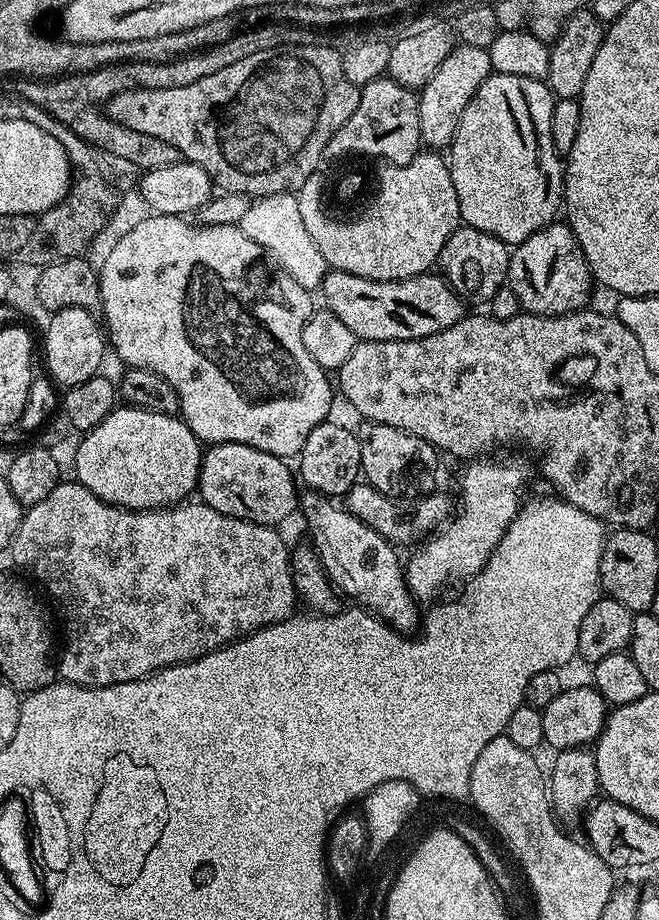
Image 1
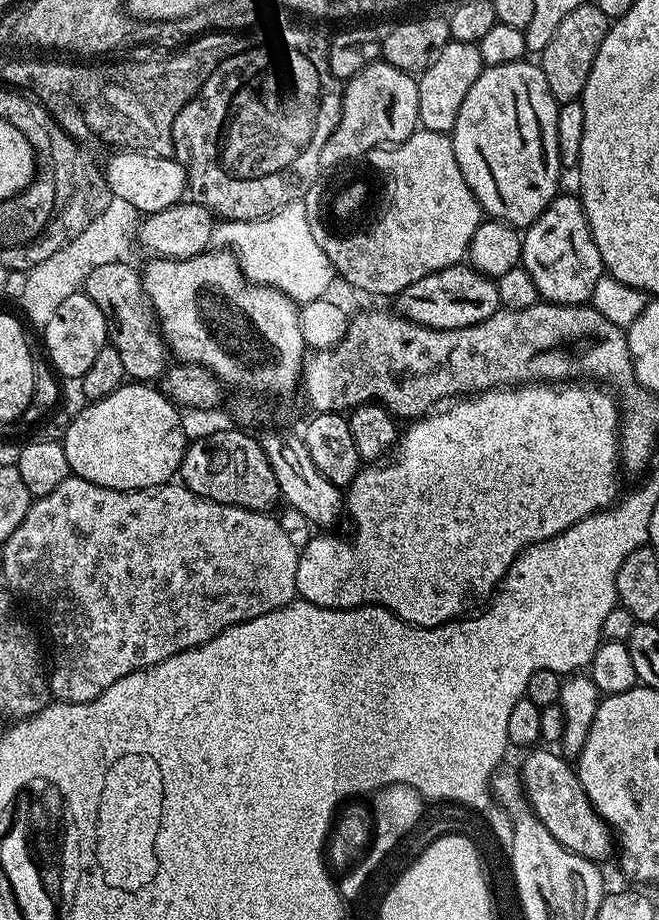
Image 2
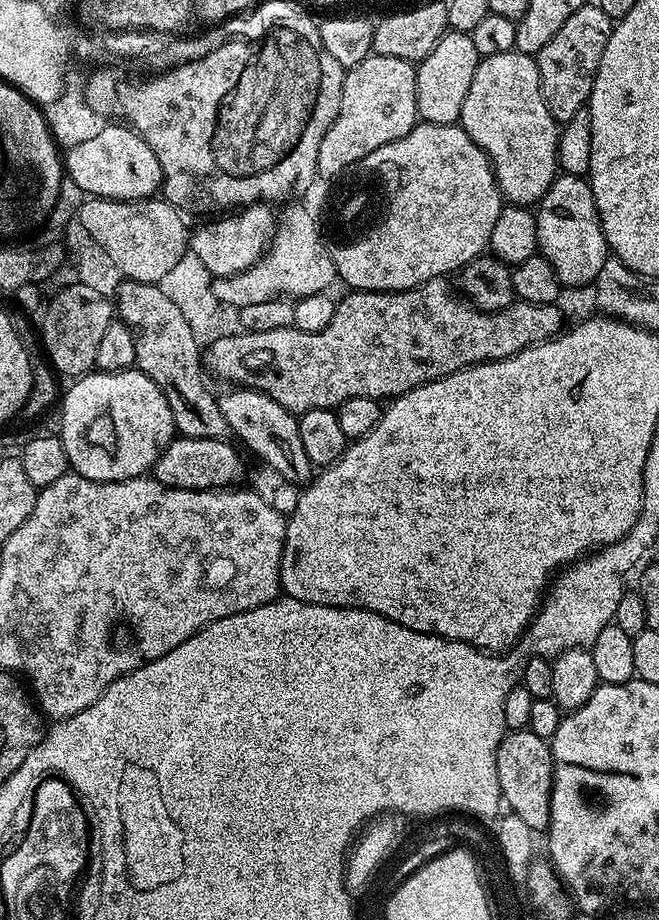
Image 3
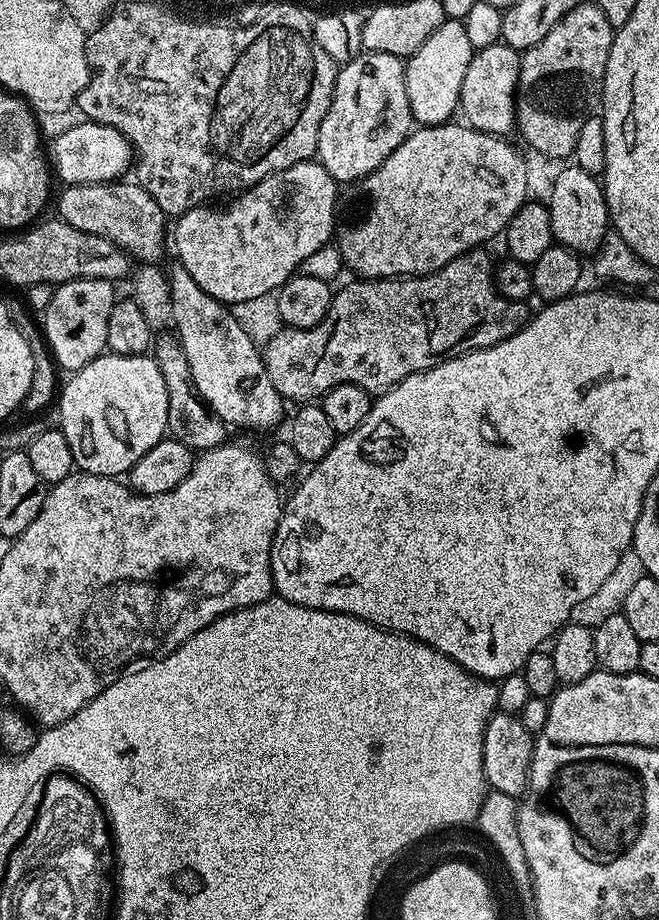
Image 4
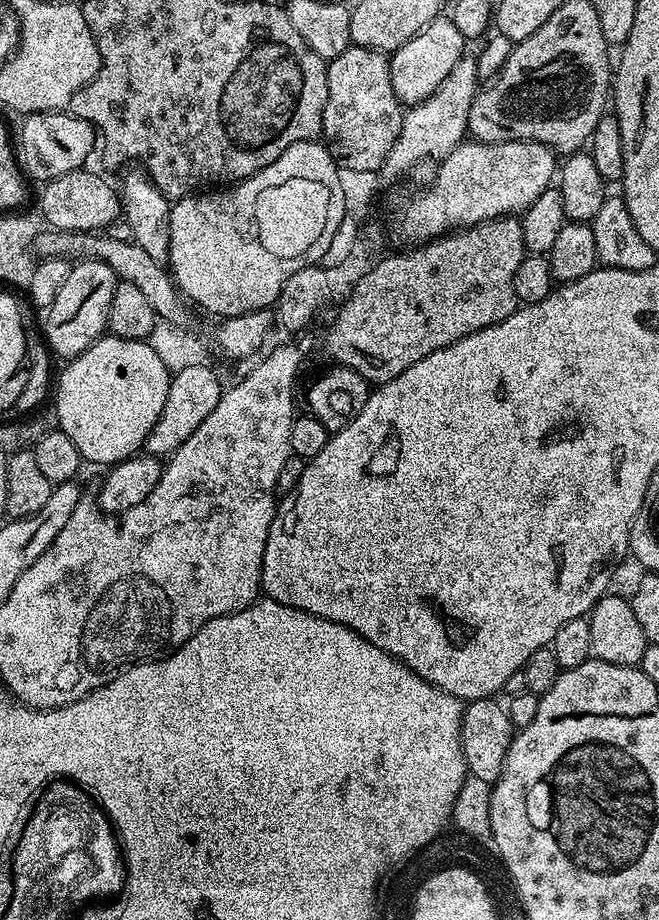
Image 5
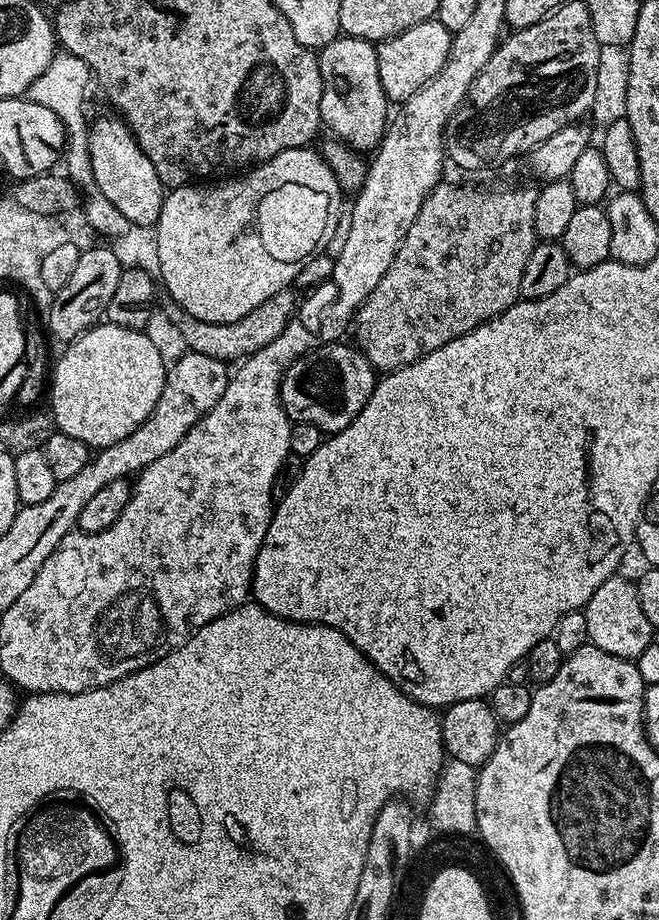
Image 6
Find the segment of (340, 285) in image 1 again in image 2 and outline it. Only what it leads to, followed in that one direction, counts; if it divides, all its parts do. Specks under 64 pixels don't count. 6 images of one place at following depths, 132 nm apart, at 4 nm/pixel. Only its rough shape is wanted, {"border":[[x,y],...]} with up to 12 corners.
{"border":[[464,262],[395,296],[407,320],[442,330],[501,309],[495,279]]}

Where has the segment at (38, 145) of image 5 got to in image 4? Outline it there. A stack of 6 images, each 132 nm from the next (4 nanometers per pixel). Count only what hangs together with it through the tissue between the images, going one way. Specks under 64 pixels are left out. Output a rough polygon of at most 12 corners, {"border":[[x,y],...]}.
{"border":[[73,123],[51,141],[65,185],[119,181],[132,143],[114,126]]}

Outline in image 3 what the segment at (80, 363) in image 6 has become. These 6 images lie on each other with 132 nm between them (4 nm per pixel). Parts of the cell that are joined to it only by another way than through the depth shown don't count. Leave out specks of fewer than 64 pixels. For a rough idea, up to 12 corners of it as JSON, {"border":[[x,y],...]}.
{"border":[[139,370],[73,379],[58,411],[71,471],[151,473],[177,435]]}

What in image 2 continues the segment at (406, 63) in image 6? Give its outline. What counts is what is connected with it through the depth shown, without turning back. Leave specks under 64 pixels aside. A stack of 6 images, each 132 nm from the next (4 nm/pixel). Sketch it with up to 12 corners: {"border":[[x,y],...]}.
{"border":[[451,39],[418,77],[419,127],[451,133],[485,67]]}

